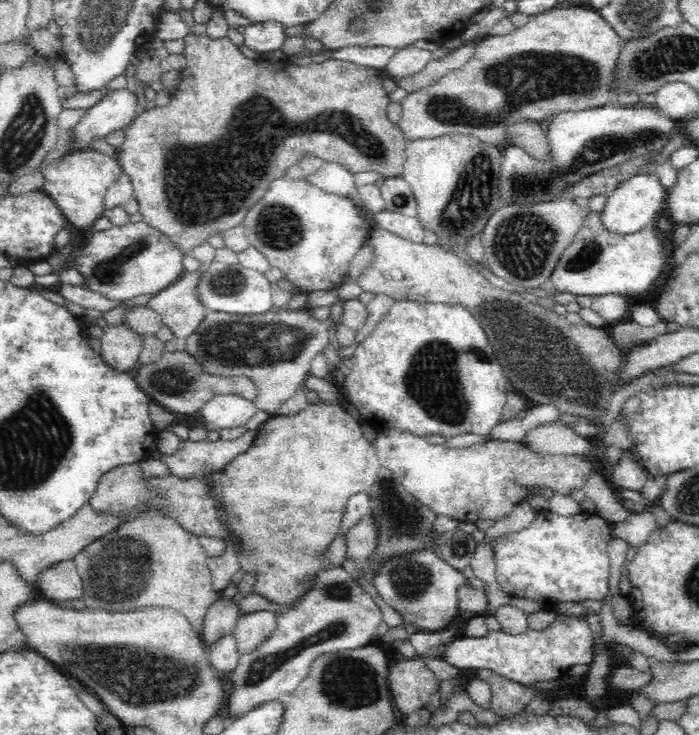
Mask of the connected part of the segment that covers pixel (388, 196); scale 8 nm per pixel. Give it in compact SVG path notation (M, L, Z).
M403 174L386 176L379 183L381 196L385 200L385 208L392 212L399 212L406 216L416 216L418 212L418 201L416 200L413 188Z

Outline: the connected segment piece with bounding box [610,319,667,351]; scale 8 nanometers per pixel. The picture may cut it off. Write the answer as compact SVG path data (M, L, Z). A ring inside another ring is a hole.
M661 319L654 326L641 326L638 322L632 320L616 322L610 325L611 335L621 351L626 350L626 346L634 346L636 342L642 342L643 339L652 338L656 334L666 332L667 321Z

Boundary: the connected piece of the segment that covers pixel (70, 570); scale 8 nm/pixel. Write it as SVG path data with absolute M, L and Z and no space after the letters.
M62 558L38 570L37 582L47 600L83 598L83 580L74 558Z

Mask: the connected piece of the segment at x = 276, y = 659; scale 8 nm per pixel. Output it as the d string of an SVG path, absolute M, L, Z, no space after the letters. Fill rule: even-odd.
M325 564L320 566L318 570L314 570L314 574L310 574L310 579L307 580L306 587L304 587L303 590L300 590L298 594L296 594L294 598L292 598L290 602L287 603L287 606L283 606L281 610L275 614L274 627L272 627L266 635L263 635L262 638L260 638L260 640L254 644L254 647L252 647L251 650L241 653L237 667L231 671L228 676L234 685L233 693L229 694L230 706L228 709L226 709L229 710L230 717L237 718L238 716L245 714L245 712L250 711L253 707L258 706L258 703L262 702L262 700L272 700L272 698L290 696L290 694L296 690L296 687L308 676L308 669L313 665L313 662L323 654L357 649L366 645L370 645L371 643L375 643L377 627L381 620L381 613L378 609L378 605L376 605L372 597L367 592L365 592L362 587L360 587L360 585L354 581L354 579L352 579L352 575L349 573L349 570L346 570L346 568L342 567L342 565Z

